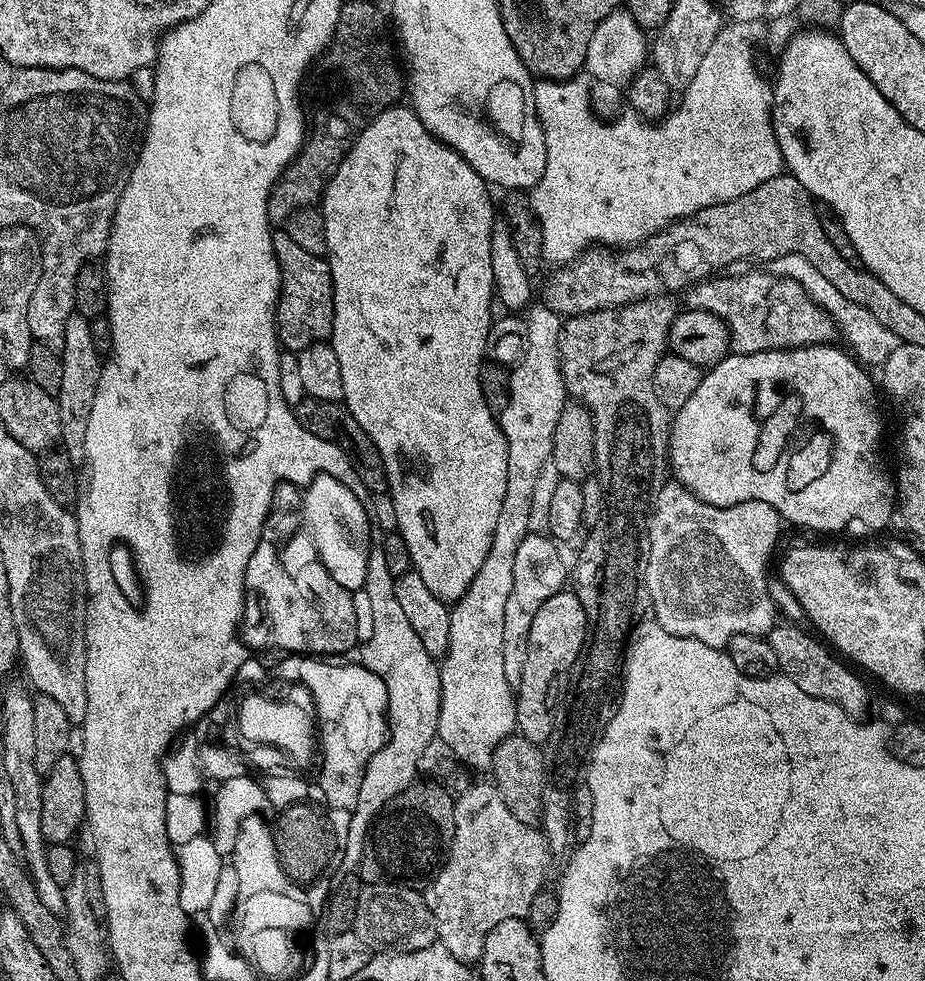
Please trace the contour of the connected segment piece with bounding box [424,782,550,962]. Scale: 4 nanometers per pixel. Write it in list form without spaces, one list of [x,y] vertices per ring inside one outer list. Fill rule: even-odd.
[[[495,783],[488,784],[472,784],[459,797],[455,797],[455,814],[454,814],[454,838],[452,845],[448,851],[448,858],[440,865],[440,871],[432,877],[424,892],[424,901],[430,906],[430,912],[435,913],[437,919],[440,919],[440,930],[443,932],[443,941],[448,953],[454,958],[465,962],[479,961],[483,953],[483,944],[486,942],[487,934],[494,926],[498,926],[500,922],[507,919],[518,919],[527,917],[527,912],[531,910],[532,903],[536,900],[536,895],[540,892],[540,887],[544,884],[544,871],[548,868],[548,860],[550,861],[550,853],[548,843],[544,841],[543,831],[539,827],[527,824],[526,822],[518,822],[518,818],[514,818],[514,814],[510,814],[510,810],[506,807],[506,802],[502,802],[502,794],[498,794]]]

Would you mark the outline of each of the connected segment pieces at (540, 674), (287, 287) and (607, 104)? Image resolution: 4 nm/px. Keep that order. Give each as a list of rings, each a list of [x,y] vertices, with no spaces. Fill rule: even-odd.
[[[565,590],[554,594],[547,602],[542,602],[538,614],[534,614],[534,622],[528,635],[526,650],[526,666],[522,670],[520,687],[515,689],[515,731],[524,736],[530,743],[542,746],[550,738],[550,730],[554,730],[558,705],[568,682],[568,674],[572,671],[578,654],[584,649],[584,641],[588,639],[588,619],[582,602],[578,602],[575,591]]]
[[[286,230],[272,233],[274,254],[278,258],[280,271],[280,298],[276,301],[276,339],[281,349],[295,354],[311,344],[327,341],[332,334],[334,298],[332,297],[332,275],[324,256],[302,250]]]
[[[624,9],[611,12],[593,30],[584,59],[584,70],[591,79],[599,78],[590,86],[593,108],[599,115],[610,116],[619,111],[628,84],[645,67],[648,60],[648,38],[645,36],[645,29]]]

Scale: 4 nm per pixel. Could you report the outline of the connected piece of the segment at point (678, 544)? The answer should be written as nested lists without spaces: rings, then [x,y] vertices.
[[[679,482],[661,484],[648,521],[648,555],[644,565],[655,623],[670,634],[721,650],[727,649],[728,643],[740,634],[767,637],[778,623],[776,604],[768,589],[768,563],[780,540],[780,524],[780,512],[761,500],[719,508],[702,503]]]

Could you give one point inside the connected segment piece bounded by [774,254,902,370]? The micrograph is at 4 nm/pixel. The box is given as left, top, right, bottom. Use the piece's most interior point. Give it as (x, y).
(871, 342)

